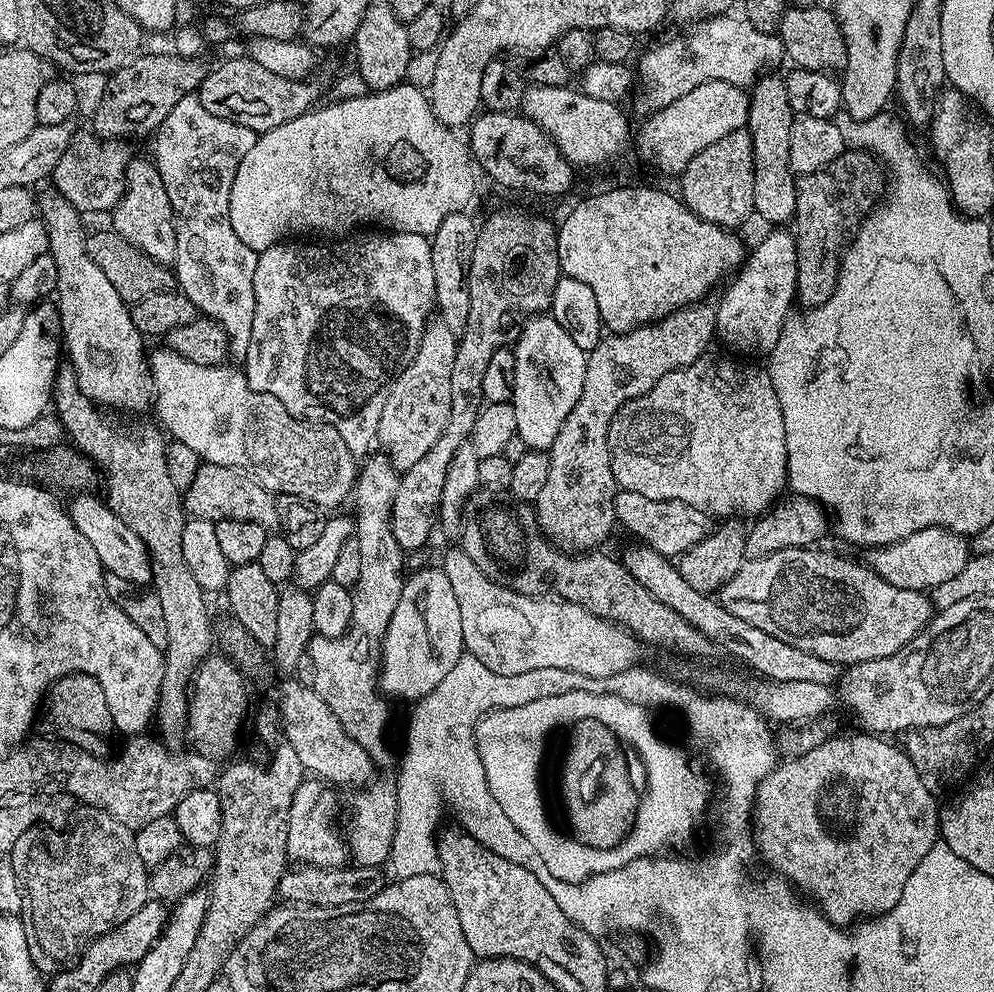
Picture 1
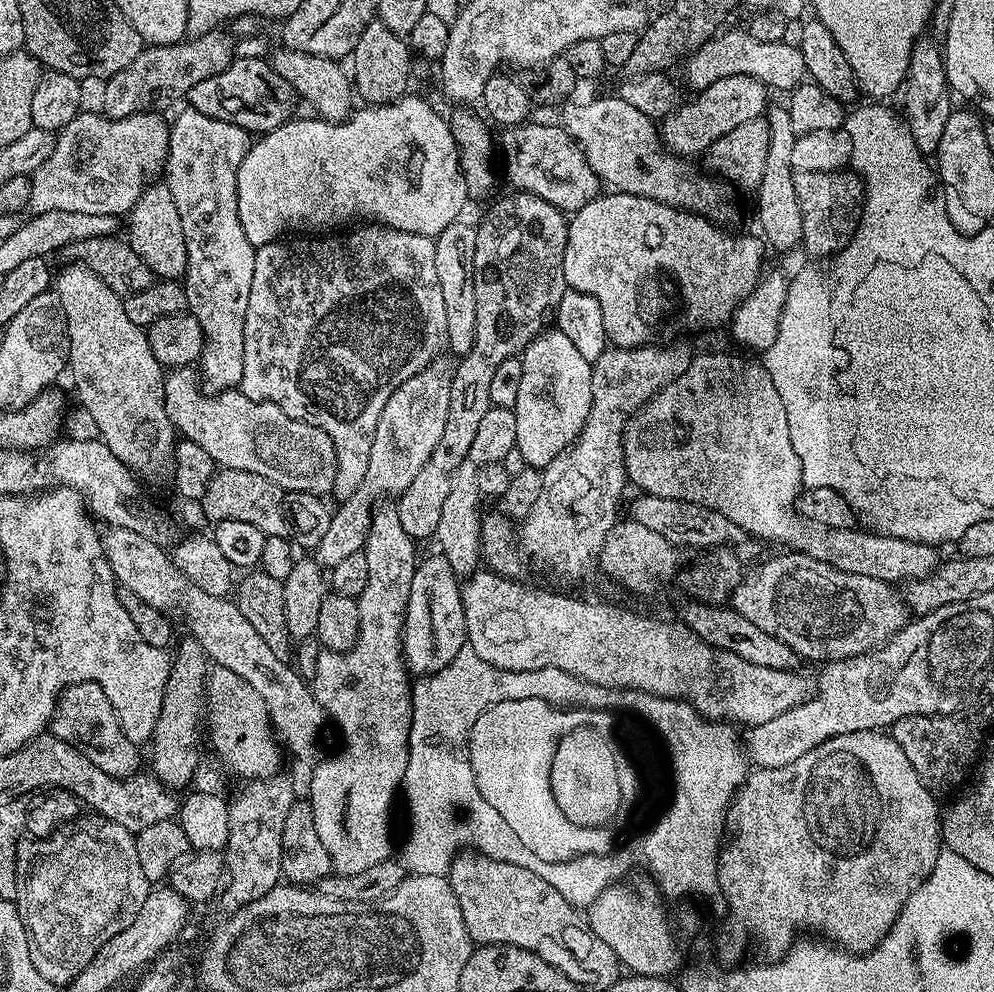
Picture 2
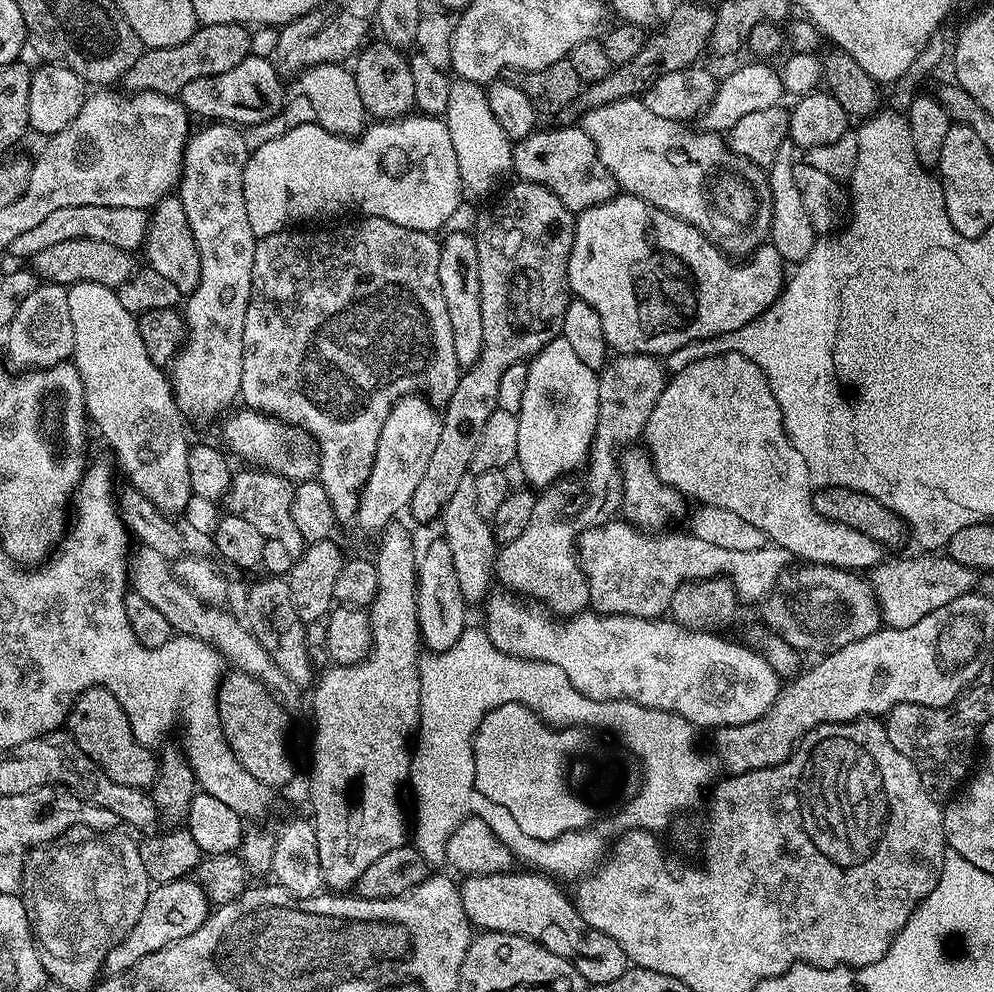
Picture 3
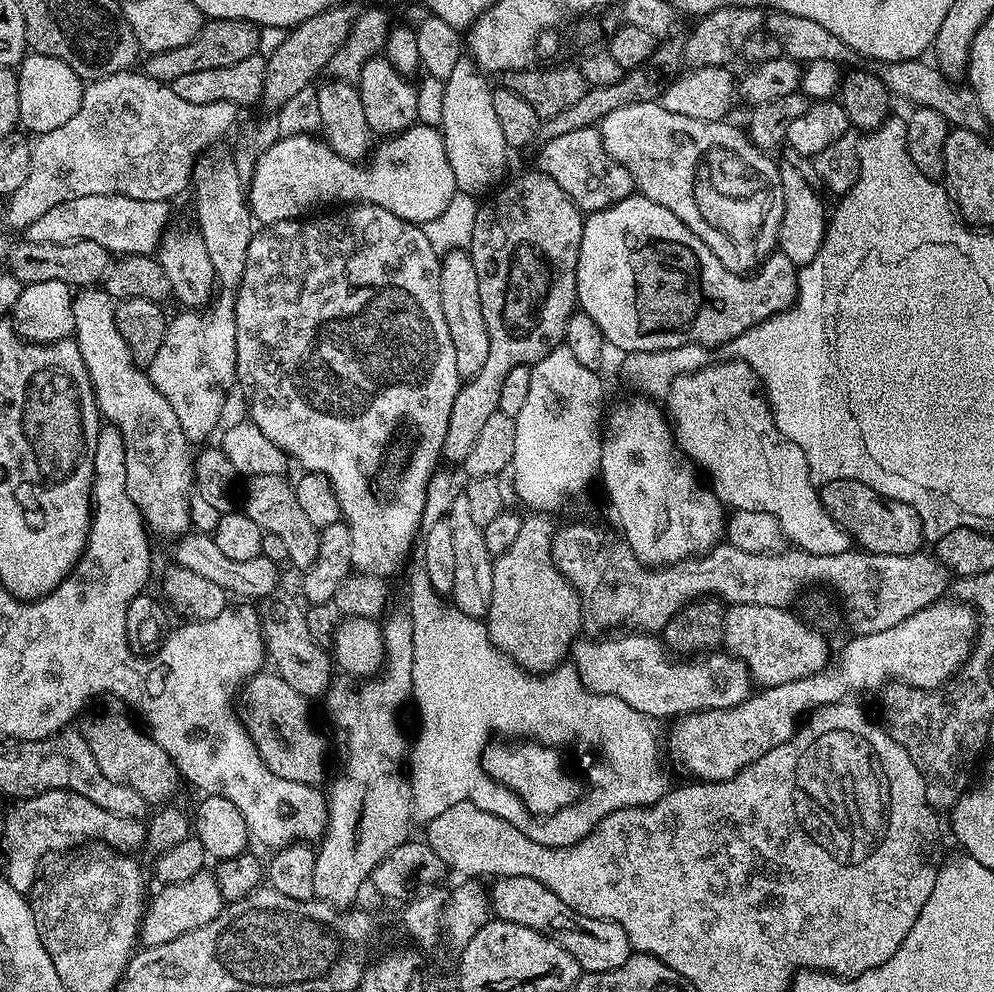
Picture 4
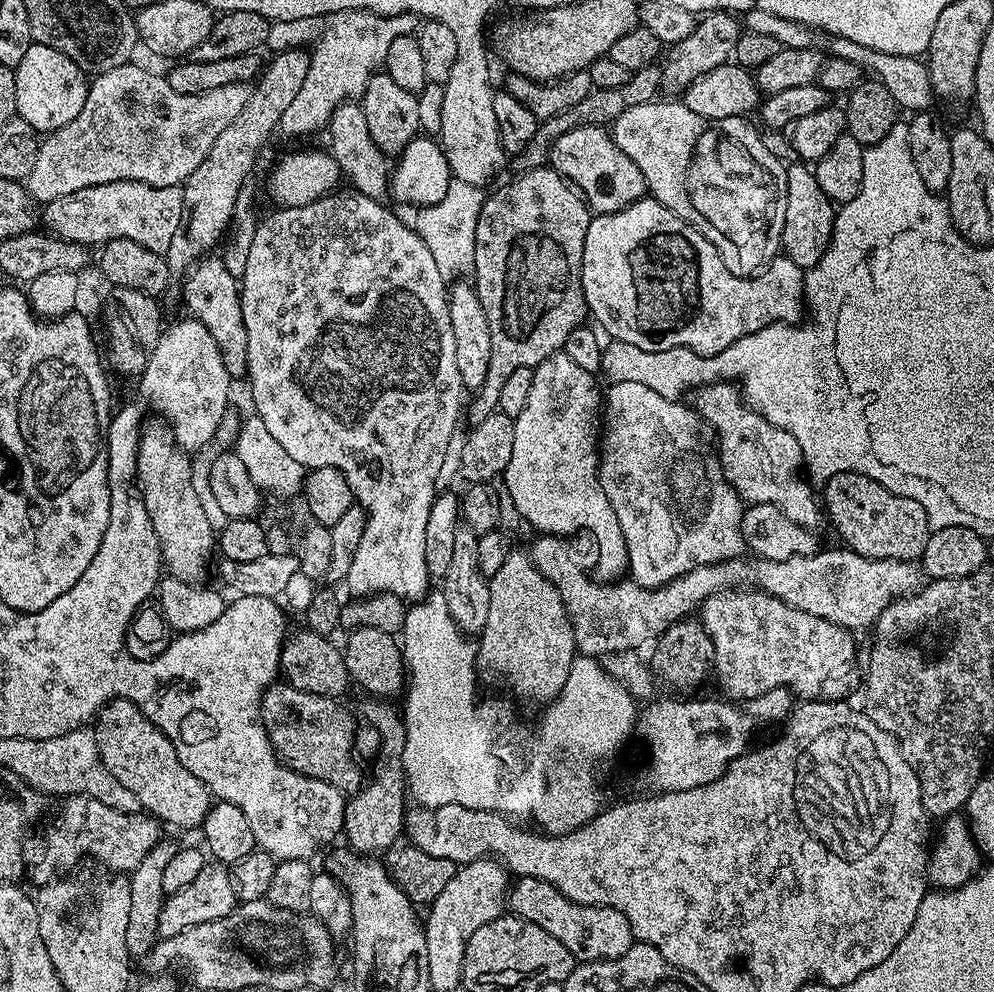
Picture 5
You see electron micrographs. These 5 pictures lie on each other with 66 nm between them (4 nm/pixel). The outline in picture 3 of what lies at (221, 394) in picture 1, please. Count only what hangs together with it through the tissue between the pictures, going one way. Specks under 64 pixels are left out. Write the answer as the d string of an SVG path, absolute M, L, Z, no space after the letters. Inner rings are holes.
M241 410L224 424L224 440L244 460L250 460L261 469L277 472L287 480L317 479L320 471L320 454L312 439L302 428L278 420L264 412Z

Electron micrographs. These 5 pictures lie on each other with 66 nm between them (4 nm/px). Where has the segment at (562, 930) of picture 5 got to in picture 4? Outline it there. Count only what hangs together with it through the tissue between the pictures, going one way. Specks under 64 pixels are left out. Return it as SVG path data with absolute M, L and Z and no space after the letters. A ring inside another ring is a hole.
M501 876L493 884L496 885L490 888L490 912L495 919L530 926L530 930L538 930L543 936L557 940L563 948L570 950L570 954L574 954L584 972L614 970L633 955L632 943L626 938L622 926L609 920L586 918L570 910L570 906L566 906L554 890L542 886L542 882L529 876Z

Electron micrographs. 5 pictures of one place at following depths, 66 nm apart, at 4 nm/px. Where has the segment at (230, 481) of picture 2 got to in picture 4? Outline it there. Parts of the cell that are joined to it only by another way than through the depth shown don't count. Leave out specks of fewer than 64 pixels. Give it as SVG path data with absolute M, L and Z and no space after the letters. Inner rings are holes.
M262 474L261 476L253 476L247 481L248 489L243 489L242 510L250 518L254 518L254 522L263 525L266 518L264 517L264 508L272 508L272 513L268 516L268 524L266 520L267 531L278 534L278 538L284 539L286 545L286 554L288 555L288 564L291 567L306 570L310 566L314 566L314 562L318 558L318 546L320 545L320 529L310 522L310 518L306 518L306 514L302 511L302 506L298 506L298 498L296 497L295 487L291 483L287 484L287 479L283 475L275 476L274 474Z

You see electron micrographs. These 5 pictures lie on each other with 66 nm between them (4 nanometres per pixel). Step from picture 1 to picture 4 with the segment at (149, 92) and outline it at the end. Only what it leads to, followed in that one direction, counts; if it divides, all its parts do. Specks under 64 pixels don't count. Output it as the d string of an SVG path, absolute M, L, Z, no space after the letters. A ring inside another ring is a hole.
M226 18L225 20L205 19L204 24L186 42L186 46L178 46L178 50L153 52L147 57L148 61L142 65L144 75L161 80L171 85L174 78L182 78L182 74L194 74L194 70L222 70L222 66L235 66L246 58L259 53L260 28L245 20Z

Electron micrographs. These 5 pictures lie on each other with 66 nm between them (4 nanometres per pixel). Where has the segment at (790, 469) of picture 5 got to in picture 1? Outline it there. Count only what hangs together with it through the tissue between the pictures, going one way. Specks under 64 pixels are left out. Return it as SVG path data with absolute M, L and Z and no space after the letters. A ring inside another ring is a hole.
M702 355L694 362L690 362L690 366L666 374L666 378L662 378L662 382L658 382L658 386L646 390L644 396L626 402L620 407L618 414L613 416L608 431L608 449L612 459L616 487L626 492L643 494L645 498L686 502L686 506L694 506L698 510L707 512L713 518L728 518L733 514L755 518L767 512L773 504L781 499L780 491L785 491L788 482L786 426L782 422L782 406L778 406L778 394L774 394L774 382L763 367L755 368L752 364L739 364L738 361L731 360L728 356L712 355ZM941 527L918 530L906 538L895 540L892 544L887 544L881 548L867 549L862 556L863 563L872 568L874 574L886 578L886 582L890 582L890 586L902 586L902 590L914 590L925 594L931 593L933 588L942 586L942 582L946 582L947 579L954 578L954 574L958 574L962 570L962 566L966 566L969 559L969 541L961 533Z

